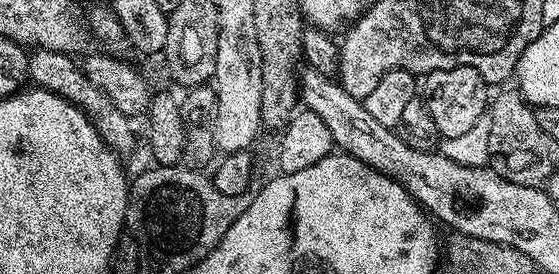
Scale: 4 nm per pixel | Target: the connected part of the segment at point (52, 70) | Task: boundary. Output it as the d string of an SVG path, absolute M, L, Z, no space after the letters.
M34 49L29 56L29 77L34 87L42 90L50 90L59 96L63 96L68 102L74 102L82 112L89 117L95 132L105 143L113 149L118 156L125 156L125 153L133 146L133 125L134 123L115 104L111 104L111 96L107 92L95 88L91 80L87 80L84 69L73 63L74 59L68 54L60 54L54 50Z

